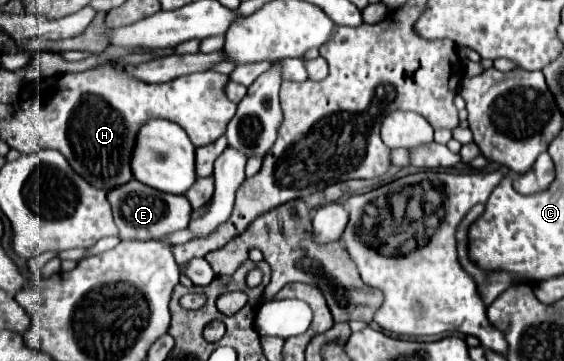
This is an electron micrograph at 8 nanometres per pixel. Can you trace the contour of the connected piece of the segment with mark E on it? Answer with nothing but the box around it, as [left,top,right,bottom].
[106,179,192,241]

